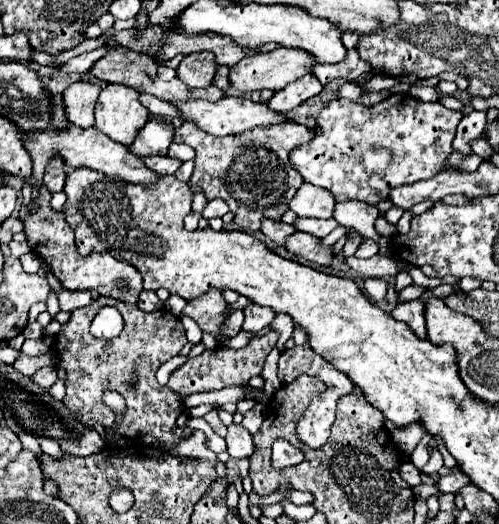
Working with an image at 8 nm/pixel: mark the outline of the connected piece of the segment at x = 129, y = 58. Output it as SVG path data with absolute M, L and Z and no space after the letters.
M109 42L111 50L105 58L101 58L93 68L91 68L91 74L99 80L105 80L105 82L117 82L117 84L125 84L129 88L135 88L137 92L145 92L145 94L153 94L161 100L195 100L195 98L203 98L203 100L209 100L209 102L217 102L225 96L225 90L217 88L217 86L207 86L207 88L185 88L185 84L181 84L181 80L171 80L171 82L165 82L165 80L159 80L157 78L157 68L155 68L155 60L149 58L147 54L139 54L139 52L133 52L129 48L123 48L123 46L115 46L113 42Z

